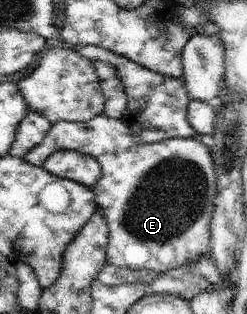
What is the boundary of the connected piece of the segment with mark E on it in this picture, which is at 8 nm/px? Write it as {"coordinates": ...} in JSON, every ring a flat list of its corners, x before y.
{"coordinates":[[104,113,90,119,86,122,68,122,68,121,58,121,52,124,51,129,45,135,45,139,35,147,31,149,23,159,31,163,31,165,41,167,55,151,72,150,79,151,79,153,84,153,85,155,91,155,94,157,102,167,102,177,99,179,99,183,95,185,95,203,98,205,98,209,103,211,105,219,107,219,107,225,109,225,109,245,107,246,107,261,110,264,121,266,122,268,129,268,134,270,148,269,157,271,157,273,163,273,169,270,180,268,182,265,187,263,195,263,195,259,205,255,210,249,210,223,211,217,213,217,213,199,217,195,217,174,215,171,215,166,213,163,213,158,211,155,210,148,205,146,201,142,201,138,169,138,159,143,145,143,140,141,136,135,131,133,129,126,126,124,125,119,115,119,106,116]]}

